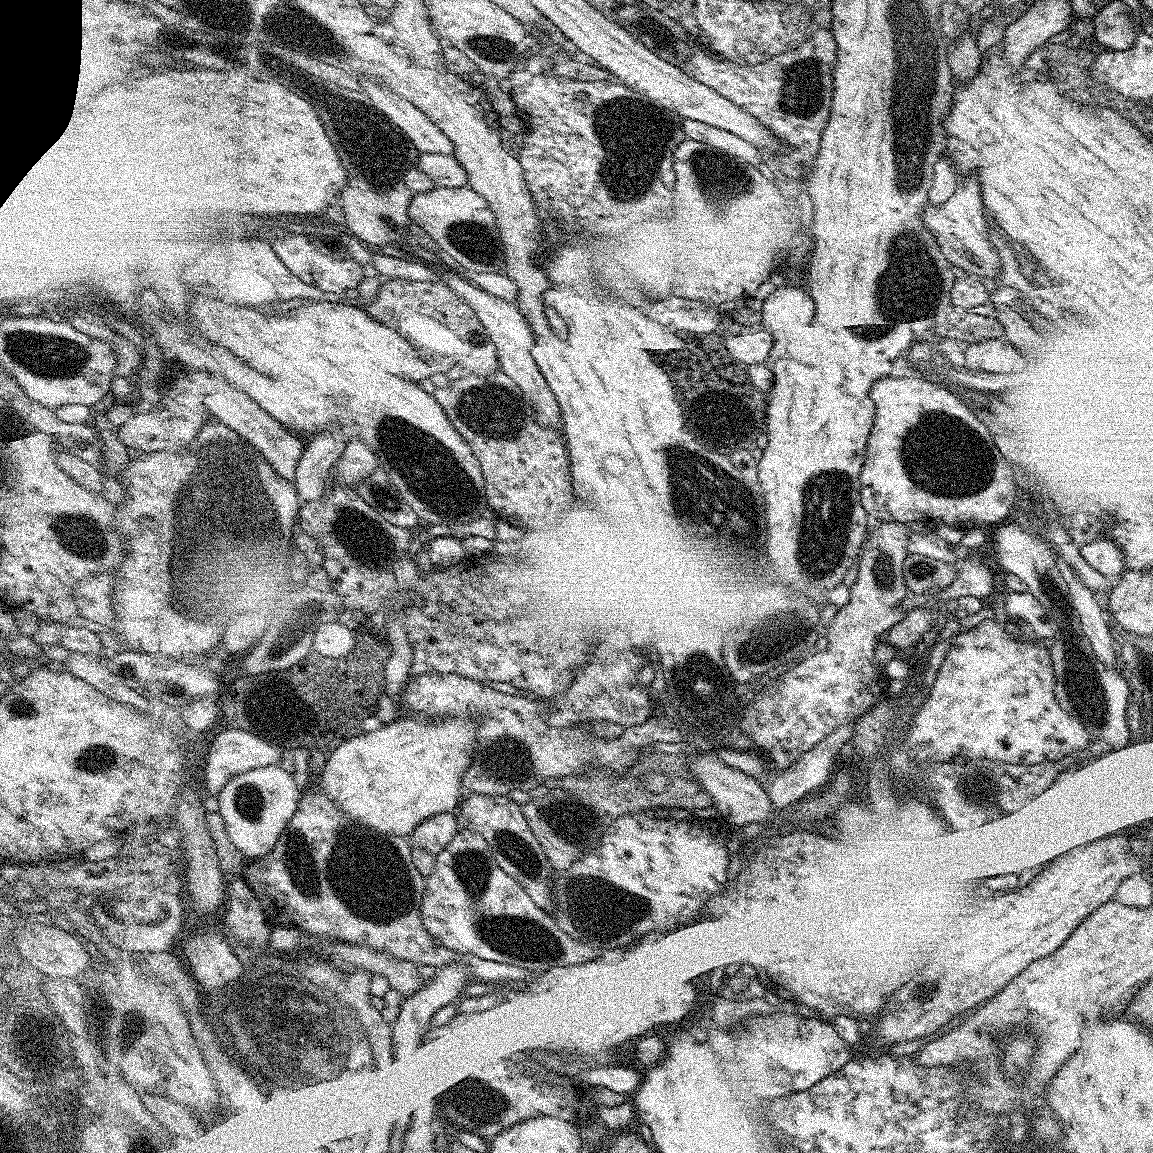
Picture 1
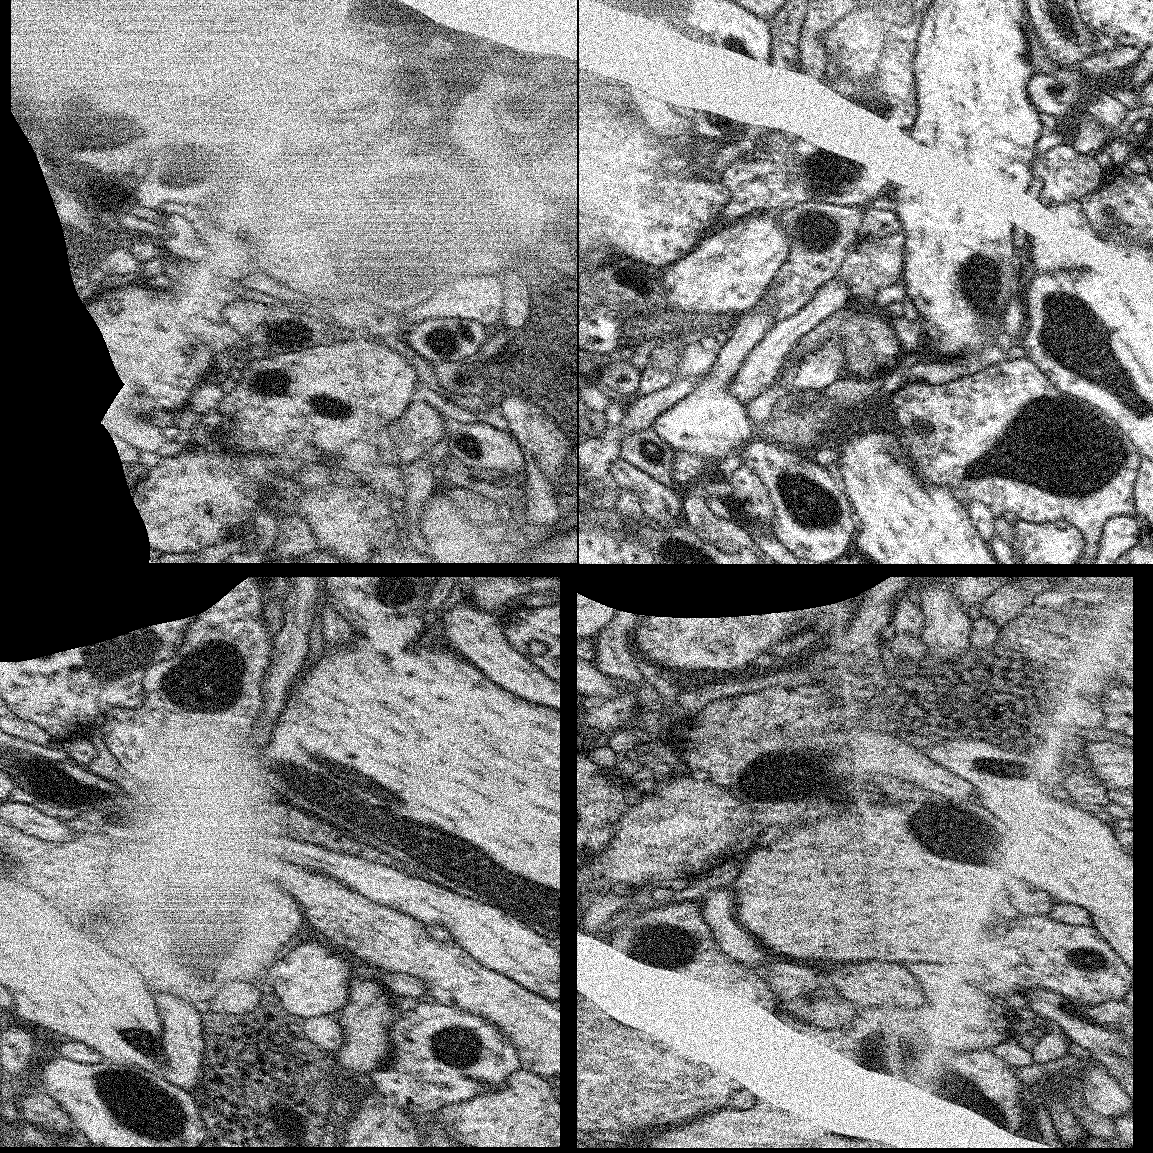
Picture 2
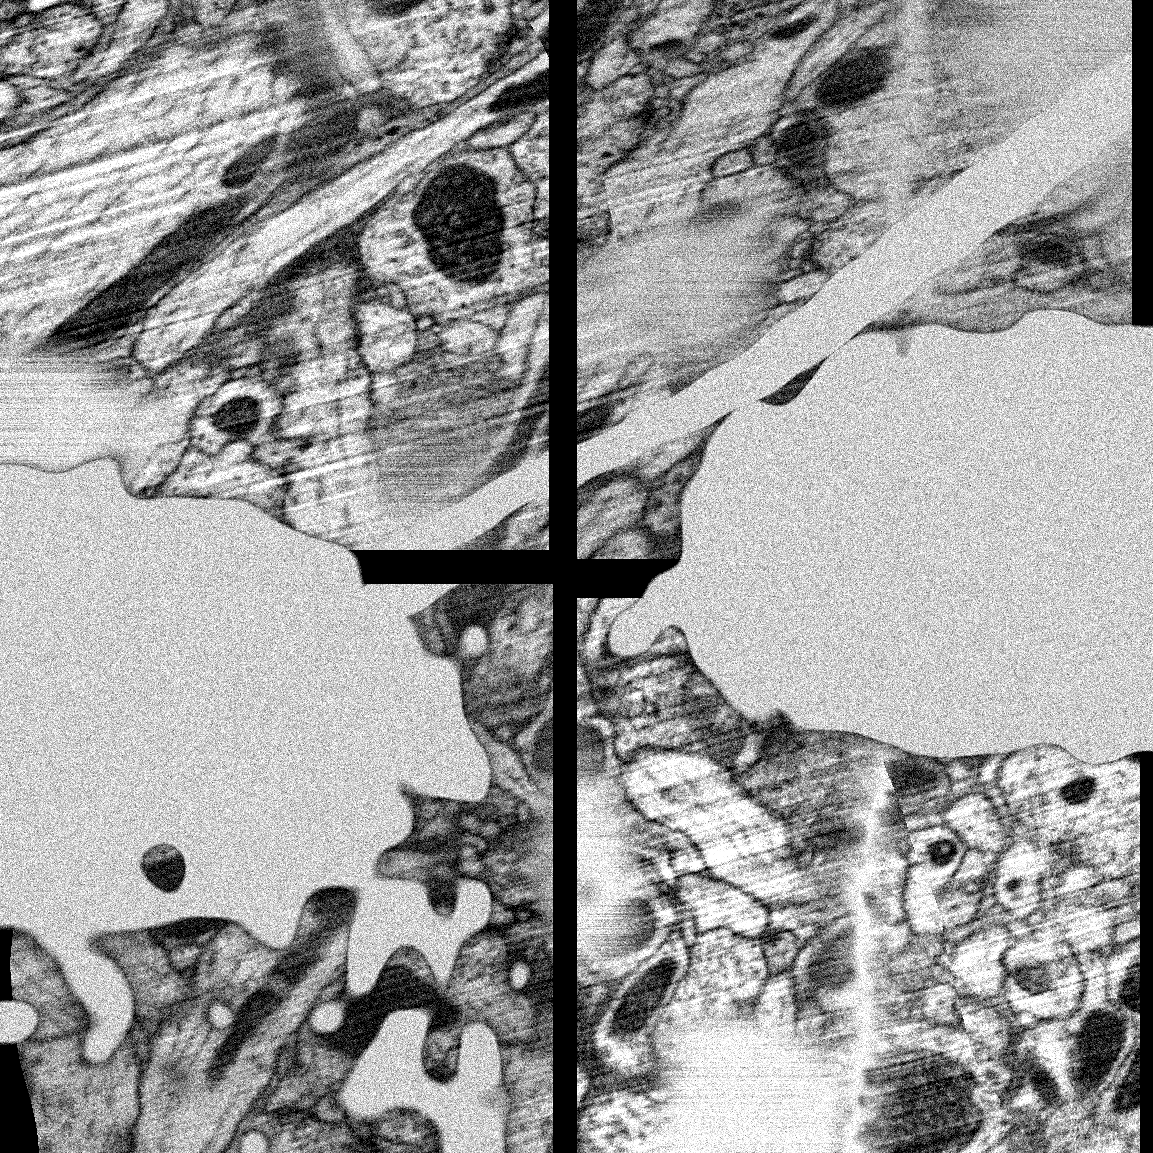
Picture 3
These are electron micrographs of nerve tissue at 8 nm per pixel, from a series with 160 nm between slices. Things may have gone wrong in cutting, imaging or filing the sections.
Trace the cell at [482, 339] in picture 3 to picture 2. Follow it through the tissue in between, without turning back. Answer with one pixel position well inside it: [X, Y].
[239, 997]

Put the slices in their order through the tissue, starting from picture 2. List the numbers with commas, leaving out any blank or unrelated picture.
2, 3, 1

